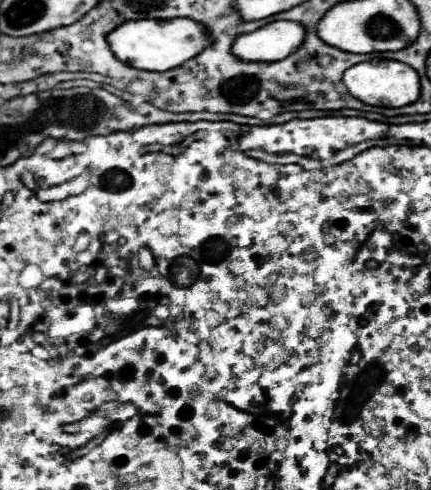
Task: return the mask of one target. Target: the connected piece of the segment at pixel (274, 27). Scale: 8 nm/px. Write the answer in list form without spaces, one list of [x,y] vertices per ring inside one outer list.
[[[274,20],[262,28],[242,34],[234,40],[232,52],[250,62],[278,62],[296,52],[306,36],[306,28],[300,22]]]

